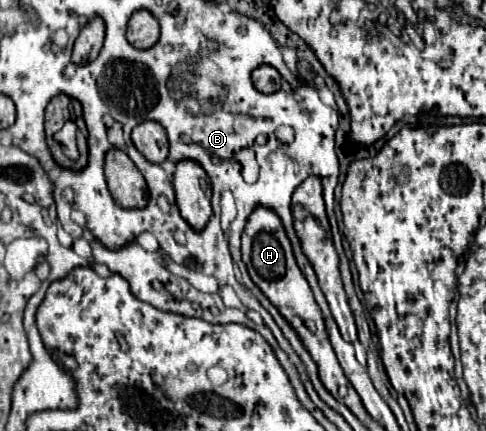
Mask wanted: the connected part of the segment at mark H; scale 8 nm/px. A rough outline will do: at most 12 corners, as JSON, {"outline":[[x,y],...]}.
{"outline":[[274,211],[242,233],[252,281],[298,333],[320,381],[342,401],[350,381]]}

